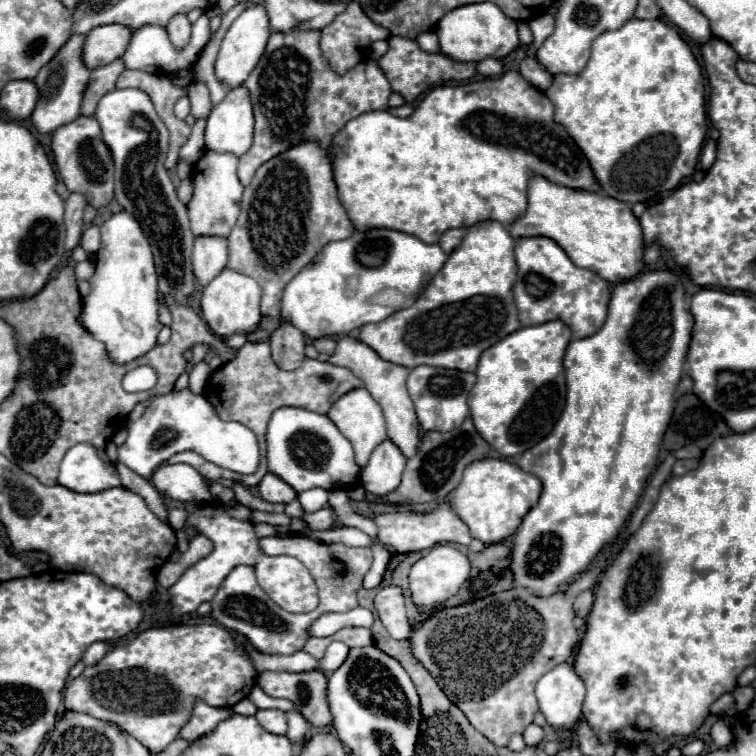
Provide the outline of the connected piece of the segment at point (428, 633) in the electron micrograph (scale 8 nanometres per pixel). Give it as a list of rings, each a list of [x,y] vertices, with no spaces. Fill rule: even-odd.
[[[598,568],[582,574],[576,578],[572,584],[568,584],[564,590],[548,596],[548,598],[538,598],[530,594],[524,588],[512,588],[508,592],[492,594],[484,600],[474,600],[462,606],[454,608],[440,608],[436,610],[428,620],[410,626],[408,616],[406,616],[406,600],[404,592],[396,586],[382,588],[374,600],[376,610],[382,618],[382,624],[390,632],[392,638],[412,640],[412,654],[426,666],[426,670],[436,678],[436,682],[442,686],[446,696],[466,714],[470,724],[482,732],[494,746],[504,748],[508,746],[508,740],[514,734],[522,734],[526,726],[532,724],[534,714],[540,710],[538,700],[534,696],[534,684],[544,676],[548,670],[554,666],[566,662],[568,658],[574,656],[574,650],[578,646],[578,632],[572,624],[574,620],[574,610],[572,604],[576,596],[582,590],[588,590],[594,586],[598,576]]]

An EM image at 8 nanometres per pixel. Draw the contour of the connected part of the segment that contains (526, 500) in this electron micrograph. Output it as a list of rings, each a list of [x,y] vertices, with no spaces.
[[[484,458],[480,462],[472,462],[472,466],[464,470],[460,486],[448,494],[448,500],[462,522],[470,528],[470,534],[484,544],[492,544],[508,540],[518,530],[522,518],[532,506],[536,506],[540,492],[542,482],[536,476],[524,472],[508,460]]]

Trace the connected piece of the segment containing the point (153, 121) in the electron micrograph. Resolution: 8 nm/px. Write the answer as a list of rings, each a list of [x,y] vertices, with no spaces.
[[[136,88],[112,90],[112,92],[104,94],[104,98],[100,98],[100,102],[98,102],[98,110],[96,110],[94,118],[100,122],[104,142],[108,142],[108,148],[112,152],[114,180],[116,180],[114,182],[114,198],[126,212],[136,216],[136,220],[140,222],[144,234],[148,236],[148,240],[152,244],[160,294],[172,294],[180,304],[188,304],[190,294],[194,290],[194,274],[192,274],[192,264],[190,264],[194,236],[190,230],[186,206],[178,200],[176,188],[164,168],[164,160],[168,154],[168,130],[166,130],[164,122],[158,118],[148,94],[144,94],[142,90],[136,90]]]

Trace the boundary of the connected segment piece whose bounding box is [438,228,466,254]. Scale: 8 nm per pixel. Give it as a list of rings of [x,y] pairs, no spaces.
[[[456,228],[456,230],[446,230],[444,234],[442,234],[442,238],[440,238],[440,248],[446,252],[446,254],[450,254],[460,242],[462,242],[462,238],[464,238],[464,234],[466,234],[466,230],[464,228]]]

